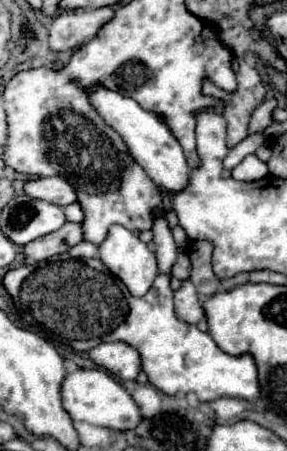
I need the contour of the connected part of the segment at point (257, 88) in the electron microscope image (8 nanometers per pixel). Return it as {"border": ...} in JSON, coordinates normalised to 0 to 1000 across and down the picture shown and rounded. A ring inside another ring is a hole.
{"border":[[[847,129],[819,133],[826,146],[826,200],[791,208],[756,195],[735,177],[707,186],[707,208],[770,217],[784,226],[784,266],[791,266],[791,319],[812,328],[847,306],[868,302],[868,262],[875,248],[923,222],[923,195],[895,155],[861,142]]]}

